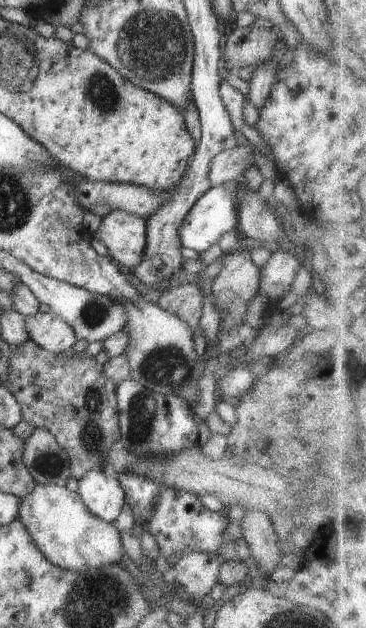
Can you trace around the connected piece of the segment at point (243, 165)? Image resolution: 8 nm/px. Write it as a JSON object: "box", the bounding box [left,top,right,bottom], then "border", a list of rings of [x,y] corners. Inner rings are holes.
{"box":[209,145,256,186],"border":[[[237,145],[233,150],[219,152],[209,166],[211,186],[219,186],[231,180],[240,180],[246,168],[254,164],[256,152],[252,146]]]}

